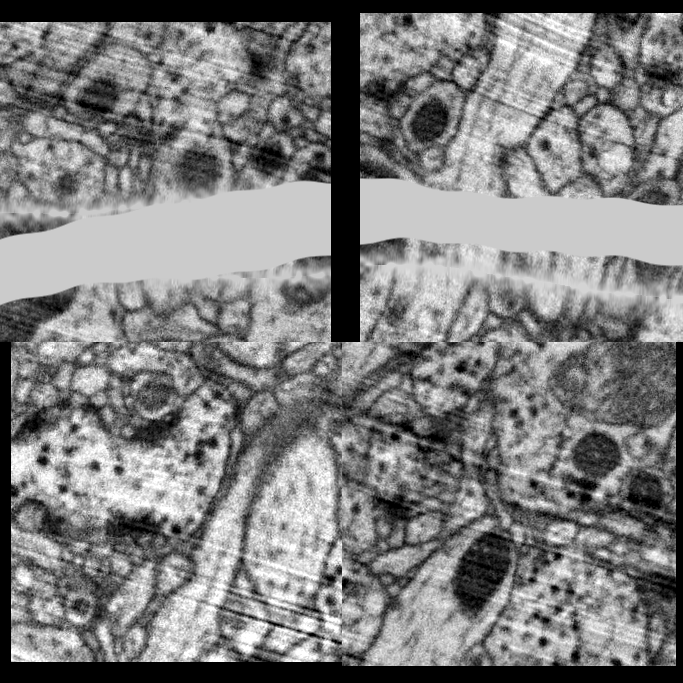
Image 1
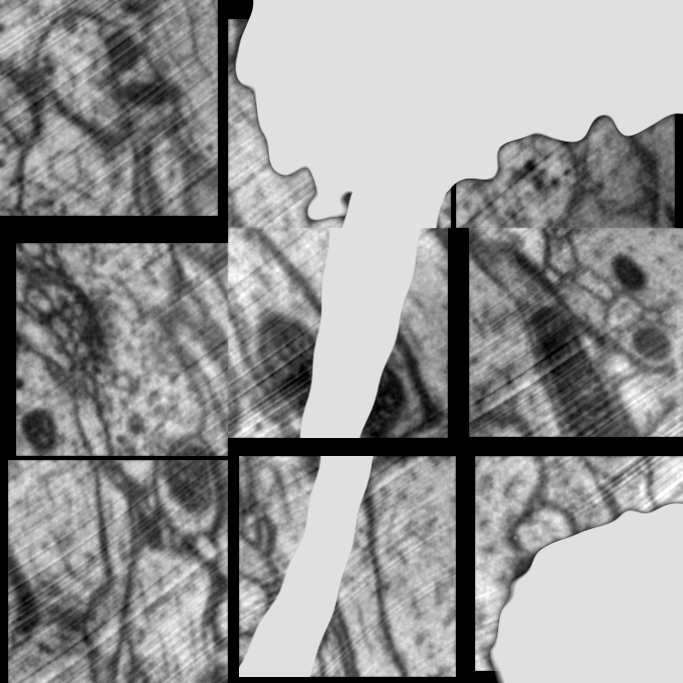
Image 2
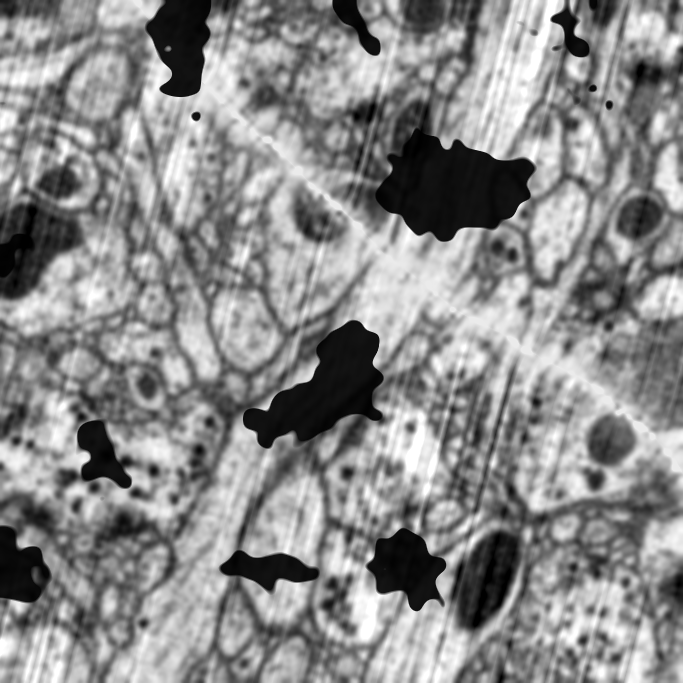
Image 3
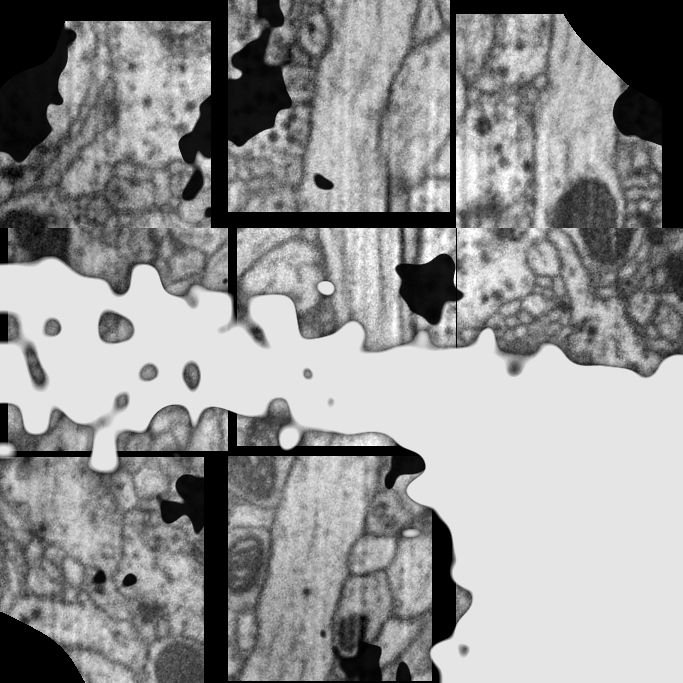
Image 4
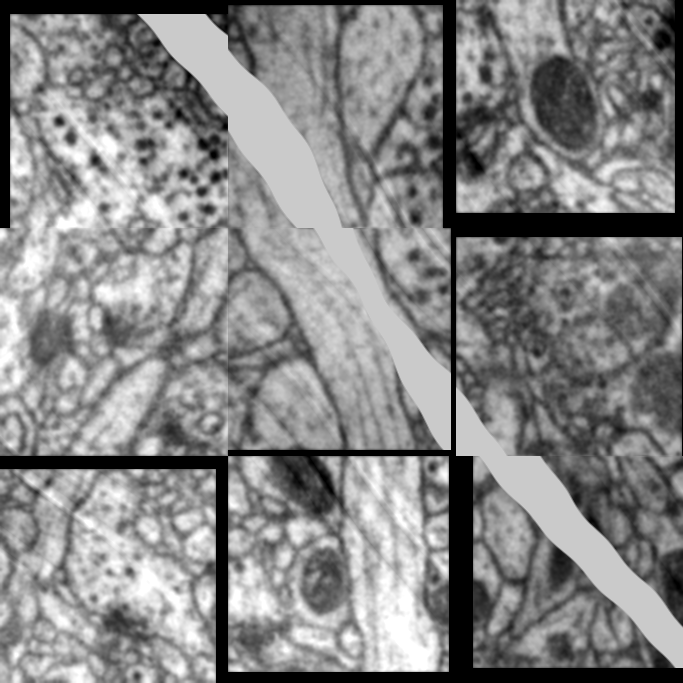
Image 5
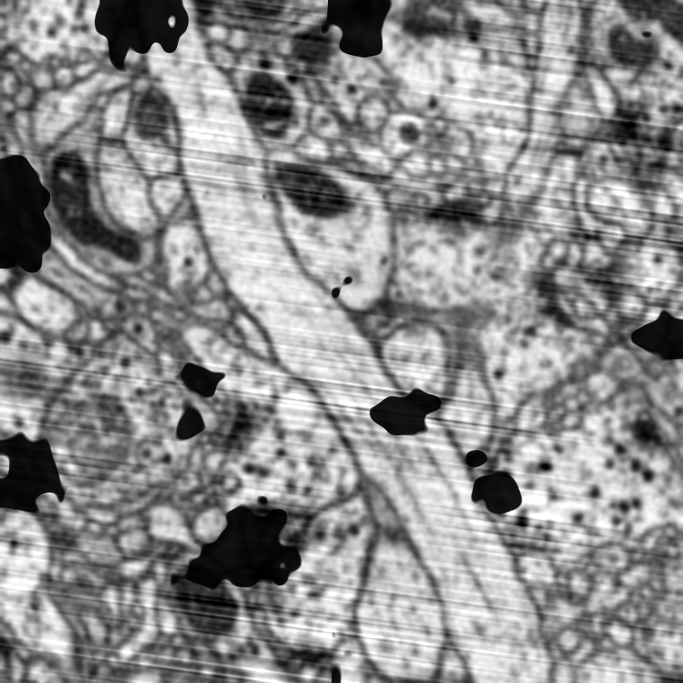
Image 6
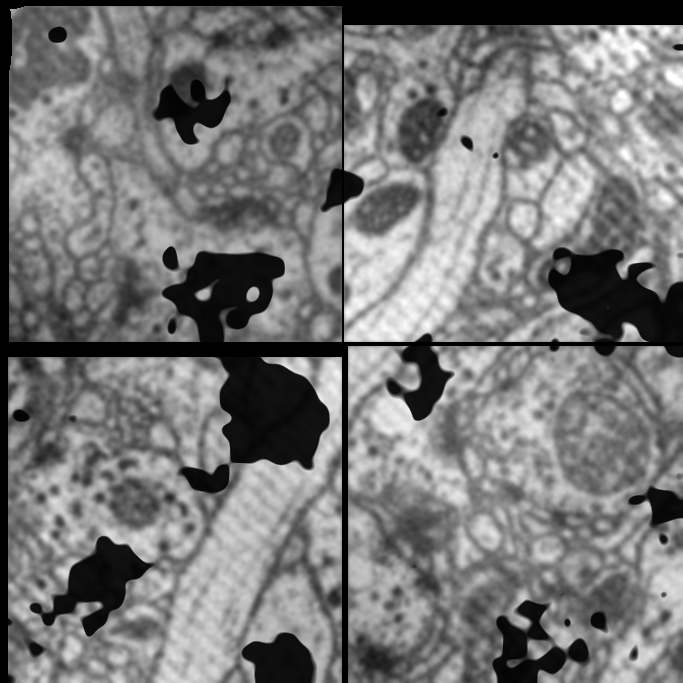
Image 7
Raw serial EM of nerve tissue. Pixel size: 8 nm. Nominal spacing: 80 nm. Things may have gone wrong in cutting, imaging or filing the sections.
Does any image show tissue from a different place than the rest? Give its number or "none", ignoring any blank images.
2

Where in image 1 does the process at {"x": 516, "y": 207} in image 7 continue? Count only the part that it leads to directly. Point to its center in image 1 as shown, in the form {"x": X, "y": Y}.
{"x": 521, "y": 179}

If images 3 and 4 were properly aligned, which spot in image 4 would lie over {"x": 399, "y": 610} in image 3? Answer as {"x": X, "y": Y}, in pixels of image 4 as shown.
{"x": 531, "y": 166}

